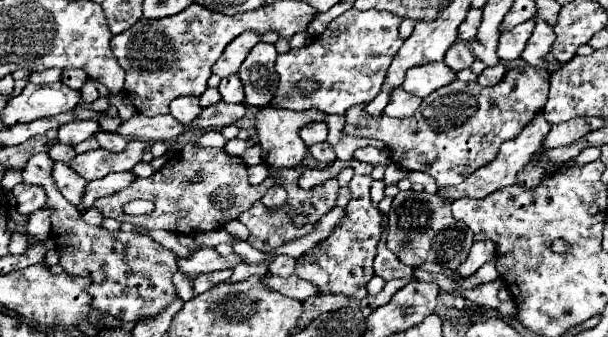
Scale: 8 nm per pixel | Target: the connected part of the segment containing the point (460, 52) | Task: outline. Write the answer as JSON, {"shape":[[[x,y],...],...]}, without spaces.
{"shape":[[[455,42],[455,44],[447,50],[443,62],[445,62],[451,70],[459,72],[459,70],[469,68],[469,66],[475,62],[475,56],[471,54],[471,50],[469,50],[463,42]]]}

